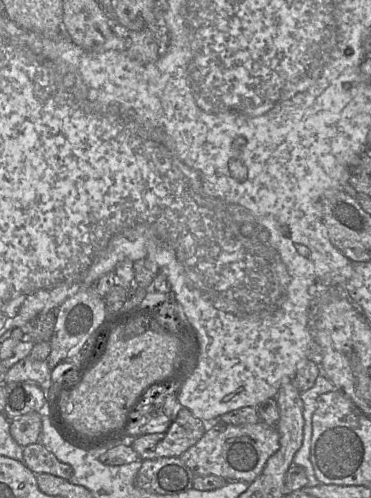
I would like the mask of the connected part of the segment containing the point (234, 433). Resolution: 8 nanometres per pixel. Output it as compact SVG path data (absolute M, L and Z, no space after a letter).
M219 421L179 458L195 476L215 475L226 481L253 482L262 472L268 458L279 449L279 432L259 421L254 424L232 425Z

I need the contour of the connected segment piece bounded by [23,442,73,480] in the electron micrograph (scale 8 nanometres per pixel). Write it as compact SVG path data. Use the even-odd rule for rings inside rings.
M40 442L23 447L25 465L35 474L49 473L69 480L73 476L73 468L61 462Z

